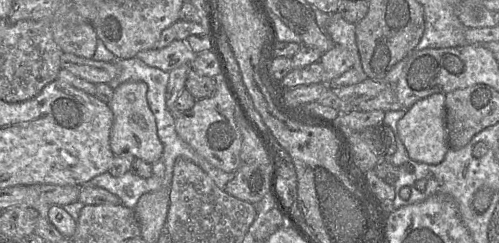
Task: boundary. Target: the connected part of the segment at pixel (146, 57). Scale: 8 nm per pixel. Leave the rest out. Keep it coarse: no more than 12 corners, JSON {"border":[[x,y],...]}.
{"border":[[186,40],[136,55],[146,65],[168,73],[191,64],[197,54]]}

